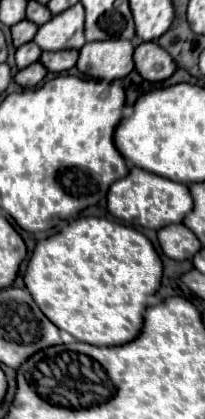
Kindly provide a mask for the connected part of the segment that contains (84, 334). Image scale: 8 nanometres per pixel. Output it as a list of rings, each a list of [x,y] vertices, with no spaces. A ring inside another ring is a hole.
[[[78,218],[58,234],[38,240],[24,284],[38,308],[60,330],[94,346],[120,346],[138,336],[146,298],[160,286],[162,262],[138,230],[106,220]]]

